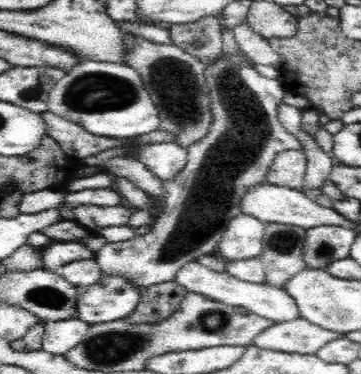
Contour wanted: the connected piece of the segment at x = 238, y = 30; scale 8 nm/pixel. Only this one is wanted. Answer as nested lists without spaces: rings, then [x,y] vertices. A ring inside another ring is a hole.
[[[248,20],[237,24],[232,32],[241,52],[245,53],[252,64],[269,64],[274,69],[280,69],[282,66],[280,57],[271,49],[267,39],[263,39],[259,33],[249,27]]]

